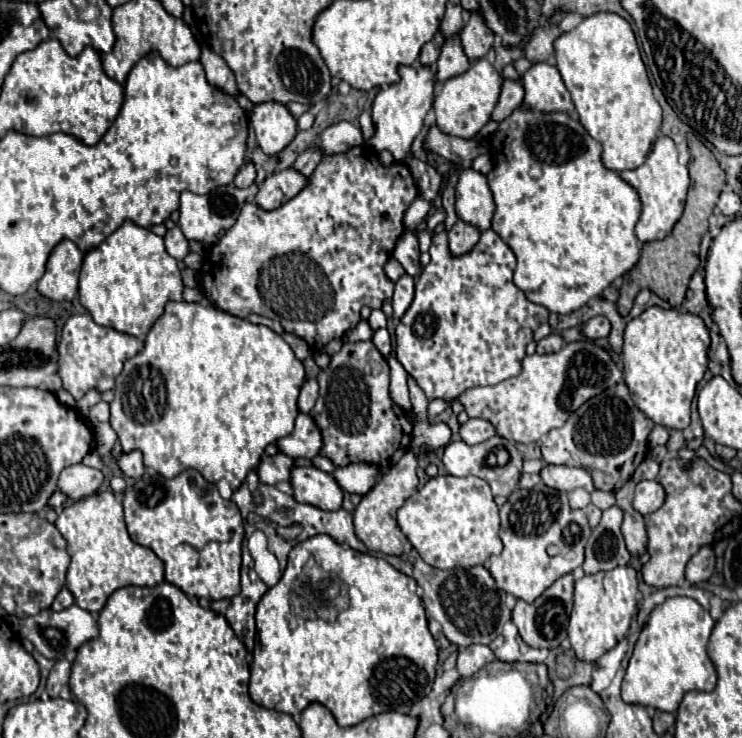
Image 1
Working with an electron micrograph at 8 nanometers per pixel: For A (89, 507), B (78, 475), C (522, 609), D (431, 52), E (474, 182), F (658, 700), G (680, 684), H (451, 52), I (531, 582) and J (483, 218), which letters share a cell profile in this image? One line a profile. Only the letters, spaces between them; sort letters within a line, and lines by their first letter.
A
B
C
D
E J
F G
H
I

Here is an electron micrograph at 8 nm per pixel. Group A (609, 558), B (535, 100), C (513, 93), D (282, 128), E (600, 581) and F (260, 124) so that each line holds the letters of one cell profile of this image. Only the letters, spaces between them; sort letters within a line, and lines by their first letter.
A
B
C
D F
E

